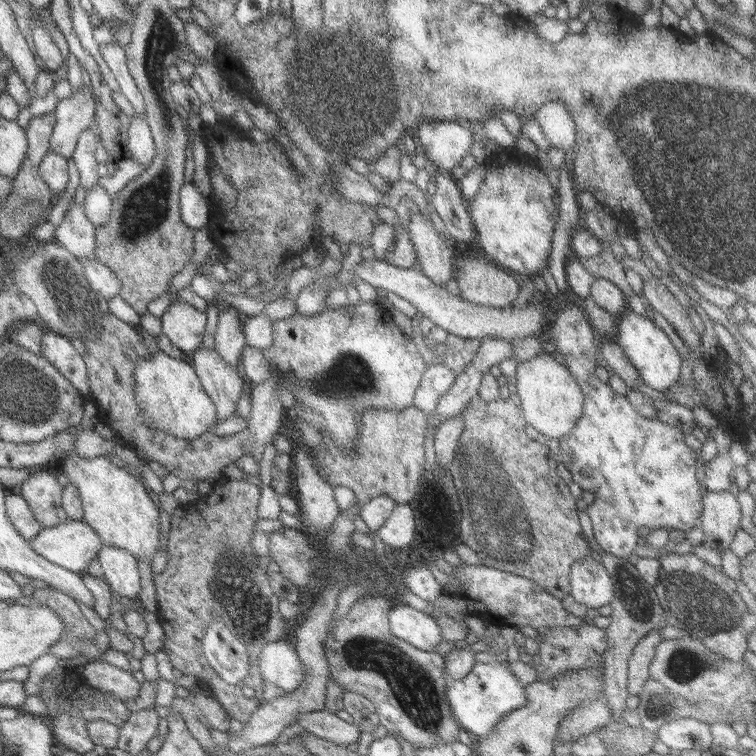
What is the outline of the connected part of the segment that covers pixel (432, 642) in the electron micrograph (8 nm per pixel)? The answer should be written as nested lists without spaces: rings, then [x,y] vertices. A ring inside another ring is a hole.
[[[406,604],[391,606],[387,614],[389,635],[425,652],[433,652],[433,647],[441,642],[437,622],[437,620],[430,618],[430,615],[414,610]]]

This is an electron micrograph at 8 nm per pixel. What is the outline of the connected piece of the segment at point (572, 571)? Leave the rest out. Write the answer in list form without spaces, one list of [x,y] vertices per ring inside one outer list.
[[[583,556],[571,563],[568,572],[569,595],[587,609],[601,609],[614,596],[612,580],[601,563]]]

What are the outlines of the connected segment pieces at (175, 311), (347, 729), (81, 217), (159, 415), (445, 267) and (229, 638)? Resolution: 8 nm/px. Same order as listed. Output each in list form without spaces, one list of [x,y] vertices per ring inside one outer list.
[[[183,301],[171,302],[159,317],[163,334],[182,353],[191,354],[201,346],[205,313]]]
[[[324,708],[297,715],[295,723],[305,728],[309,734],[342,747],[357,742],[360,734],[357,726],[339,719]]]
[[[72,198],[52,238],[77,260],[93,259],[94,232],[93,224],[85,217],[82,206]]]
[[[161,351],[139,359],[133,367],[133,396],[143,414],[142,424],[150,430],[189,440],[211,431],[215,424],[215,406],[194,373],[192,366]]]
[[[411,212],[409,216],[408,237],[416,252],[416,268],[434,286],[444,288],[453,278],[451,261],[455,250],[447,248],[432,222],[422,218],[419,212]]]
[[[218,618],[211,620],[200,641],[201,655],[209,670],[212,670],[226,684],[235,684],[249,671],[245,658],[246,644],[226,629]]]

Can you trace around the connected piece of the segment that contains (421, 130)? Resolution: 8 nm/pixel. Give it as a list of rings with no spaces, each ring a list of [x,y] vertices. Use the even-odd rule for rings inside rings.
[[[443,120],[417,122],[414,134],[412,148],[419,150],[429,164],[434,164],[441,173],[446,174],[460,166],[474,142],[466,124]]]

